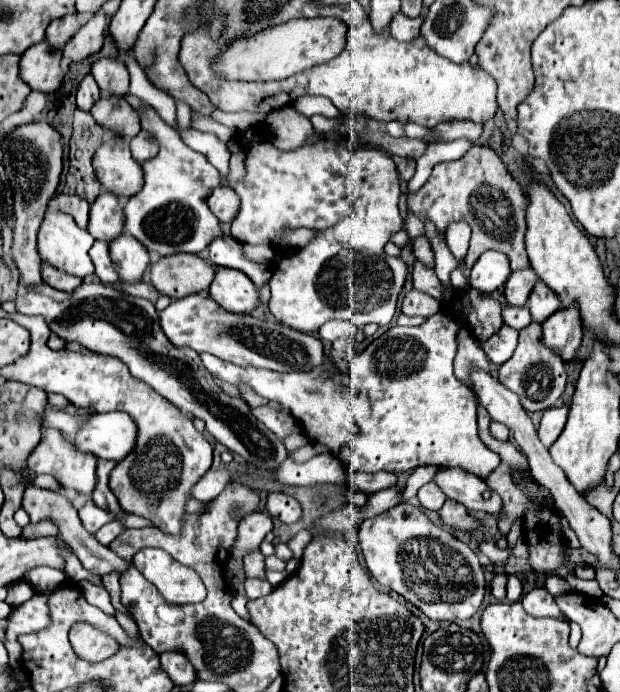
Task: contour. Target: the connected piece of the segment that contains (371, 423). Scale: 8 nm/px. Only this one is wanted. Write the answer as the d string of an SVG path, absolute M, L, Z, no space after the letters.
M437 312L417 328L393 326L383 336L373 340L351 362L351 382L345 386L349 412L355 418L359 432L343 446L339 458L349 472L413 472L419 466L461 468L481 480L497 468L501 458L485 448L477 436L477 396L453 374L453 358L457 352L459 324L447 314Z

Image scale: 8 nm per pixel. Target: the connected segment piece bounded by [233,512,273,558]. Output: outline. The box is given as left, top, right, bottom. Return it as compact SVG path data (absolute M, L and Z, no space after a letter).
M255 512L245 516L239 522L239 538L237 538L237 548L233 548L233 556L235 558L243 558L243 554L247 550L255 550L259 548L259 544L263 542L265 534L273 528L273 522L267 514L263 512Z

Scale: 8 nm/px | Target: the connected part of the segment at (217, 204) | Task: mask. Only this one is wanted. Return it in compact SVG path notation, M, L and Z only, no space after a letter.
M227 184L217 186L217 188L211 192L211 196L209 196L207 202L209 202L211 212L217 216L217 220L219 220L221 224L229 224L229 222L233 220L233 216L237 214L237 204L239 204L239 200L237 200L237 194L233 192L233 188L227 186Z

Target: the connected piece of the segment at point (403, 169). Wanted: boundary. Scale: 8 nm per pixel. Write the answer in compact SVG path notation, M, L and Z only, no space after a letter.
M393 158L393 162L397 164L397 170L399 170L399 176L403 180L411 180L413 174L415 174L415 160L405 160L405 158Z

